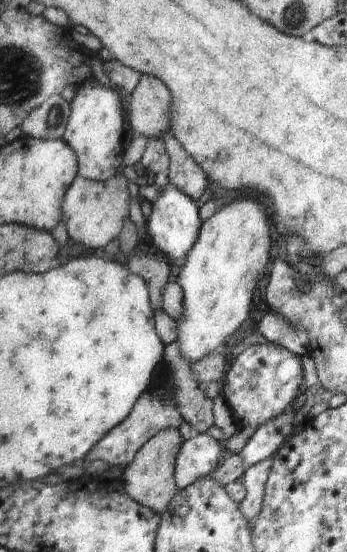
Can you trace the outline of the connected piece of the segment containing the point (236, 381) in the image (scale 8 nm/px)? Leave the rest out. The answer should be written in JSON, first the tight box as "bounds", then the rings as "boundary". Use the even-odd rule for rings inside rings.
{"bounds":[221,344,303,428],"boundary":[[[254,344],[238,354],[221,381],[221,394],[233,415],[236,428],[262,426],[284,413],[303,390],[303,359],[280,345]]]}

